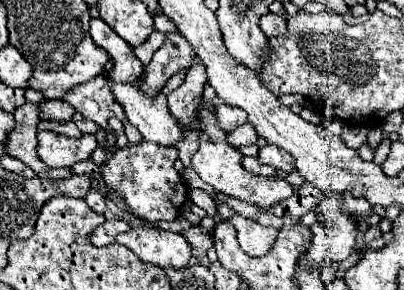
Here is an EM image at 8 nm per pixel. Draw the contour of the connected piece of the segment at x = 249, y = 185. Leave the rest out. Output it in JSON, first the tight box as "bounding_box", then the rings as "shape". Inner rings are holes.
{"bounding_box":[190,102,294,210],"shape":[[[200,102],[198,104],[198,114],[196,114],[196,122],[192,122],[190,130],[192,128],[198,128],[200,132],[200,146],[196,150],[196,154],[192,156],[192,168],[196,170],[196,174],[208,182],[212,188],[216,188],[218,192],[226,194],[226,196],[232,196],[232,198],[238,198],[238,200],[246,200],[246,202],[252,202],[252,204],[258,204],[260,208],[268,210],[270,206],[274,206],[276,202],[280,200],[286,200],[294,194],[294,188],[278,178],[278,176],[268,176],[268,178],[260,178],[252,172],[246,172],[240,164],[240,150],[234,148],[234,146],[228,146],[228,140],[226,140],[226,130],[220,128],[218,120],[216,120],[216,114],[214,114],[214,104],[212,102]]]}

